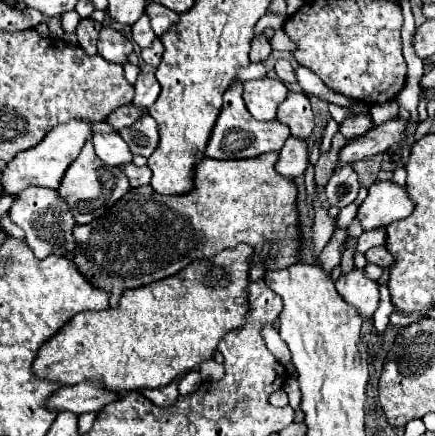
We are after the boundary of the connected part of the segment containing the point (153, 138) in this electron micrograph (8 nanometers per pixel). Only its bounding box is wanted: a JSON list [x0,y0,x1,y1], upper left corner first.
[119,115,159,157]

